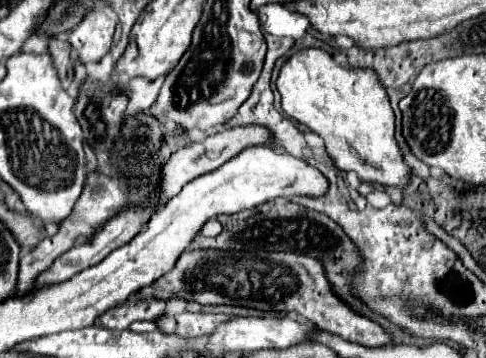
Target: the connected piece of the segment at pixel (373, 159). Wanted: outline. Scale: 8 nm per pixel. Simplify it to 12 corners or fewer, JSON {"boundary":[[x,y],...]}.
{"boundary":[[309,48],[285,62],[283,110],[337,170],[409,186],[373,70]]}

